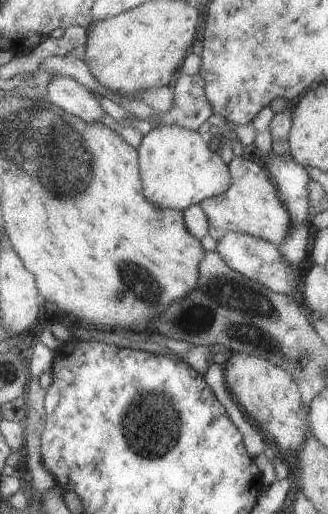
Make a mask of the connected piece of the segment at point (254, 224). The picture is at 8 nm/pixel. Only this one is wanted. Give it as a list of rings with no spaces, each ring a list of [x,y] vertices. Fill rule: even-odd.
[[[249,153],[241,157],[234,156],[226,165],[230,174],[227,190],[198,204],[208,220],[208,235],[216,241],[225,233],[245,233],[279,247],[288,237],[290,218],[277,196],[276,187],[269,180],[266,168]]]

